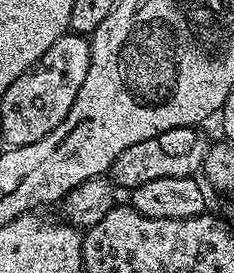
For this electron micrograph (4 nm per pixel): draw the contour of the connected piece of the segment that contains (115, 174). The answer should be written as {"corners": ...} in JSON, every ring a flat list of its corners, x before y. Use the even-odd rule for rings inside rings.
{"corners":[[199,126,174,128,165,130,165,134,157,134,153,138,145,138,145,142,136,142,129,150,121,150,111,164,110,179,120,189,130,190,157,178,185,178,195,176,200,171,207,157,209,139]]}

